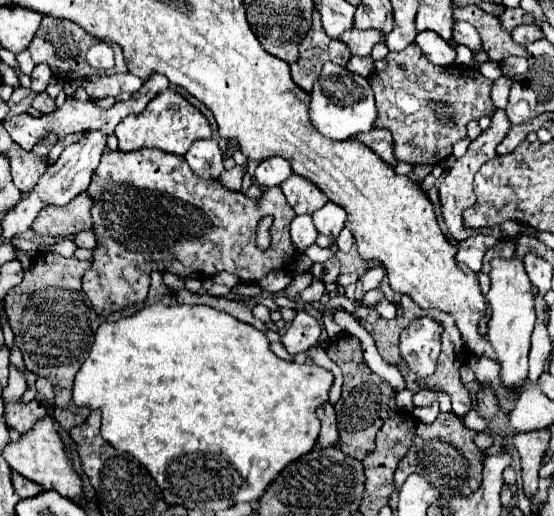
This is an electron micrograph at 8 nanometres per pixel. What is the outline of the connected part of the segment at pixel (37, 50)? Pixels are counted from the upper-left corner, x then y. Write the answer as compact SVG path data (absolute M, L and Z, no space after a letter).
M43 16L43 22L39 26L39 32L35 34L31 46L29 46L29 52L33 56L33 62L39 64L39 62L47 62L51 72L61 78L63 82L71 82L71 80L77 80L77 78L87 78L87 76L93 76L93 74L103 74L103 70L99 68L93 68L85 54L89 50L89 46L93 46L97 40L93 36L89 36L83 28L75 26L71 20L59 20L59 18L47 18Z

